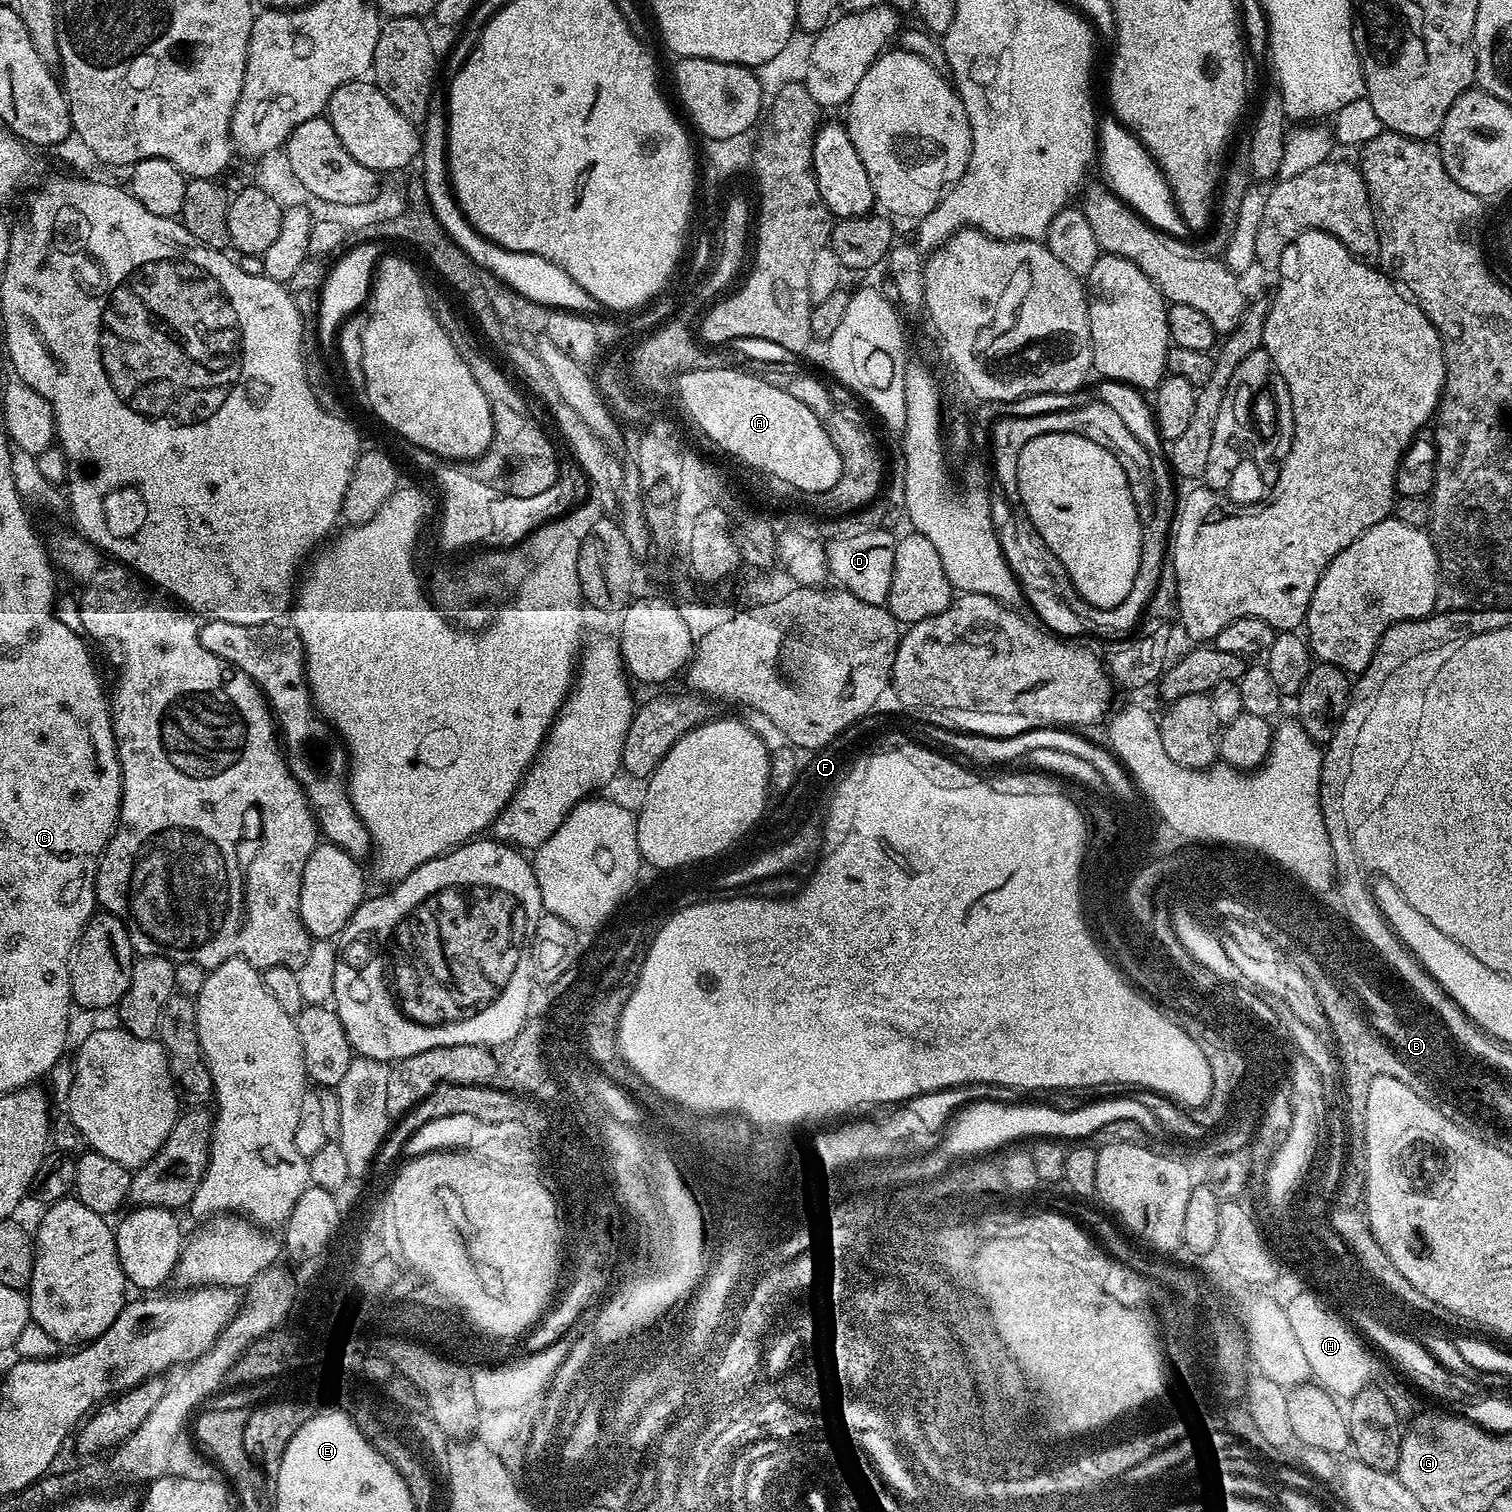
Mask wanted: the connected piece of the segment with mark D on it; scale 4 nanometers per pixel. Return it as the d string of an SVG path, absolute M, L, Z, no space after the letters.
M856 530L841 540L827 541L824 549L831 579L836 579L841 589L854 593L862 602L887 605L890 578L894 574L896 541L897 537L888 530L883 533Z

